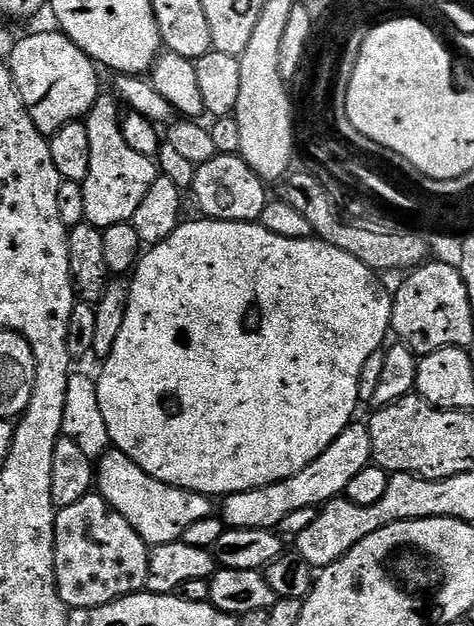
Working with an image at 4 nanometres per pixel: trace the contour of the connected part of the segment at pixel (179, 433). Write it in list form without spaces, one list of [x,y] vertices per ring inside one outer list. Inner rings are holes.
[[[205,216],[199,219],[199,222],[183,221],[168,240],[149,247],[139,257],[128,282],[130,294],[126,297],[120,336],[116,336],[112,352],[101,363],[102,375],[97,375],[96,381],[100,411],[113,449],[127,454],[148,476],[164,484],[207,496],[225,496],[296,476],[355,421],[354,413],[360,407],[360,372],[364,372],[368,356],[387,345],[386,334],[388,338],[392,330],[392,294],[382,287],[378,279],[381,277],[360,264],[356,256],[348,256],[348,252],[340,252],[340,248],[319,242],[313,236],[285,238],[268,232],[258,222],[216,222]]]

